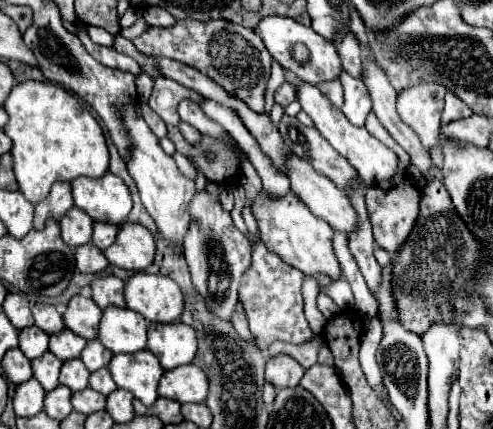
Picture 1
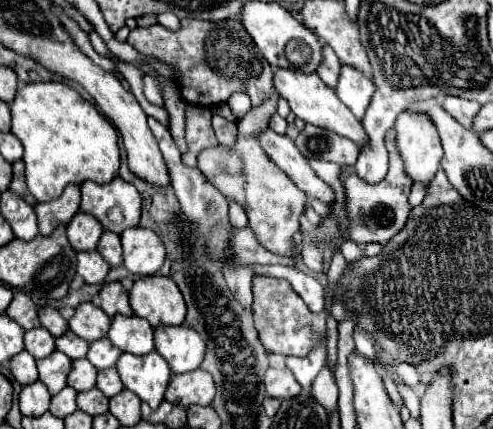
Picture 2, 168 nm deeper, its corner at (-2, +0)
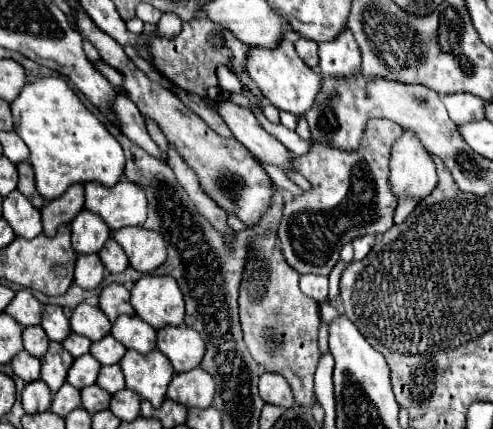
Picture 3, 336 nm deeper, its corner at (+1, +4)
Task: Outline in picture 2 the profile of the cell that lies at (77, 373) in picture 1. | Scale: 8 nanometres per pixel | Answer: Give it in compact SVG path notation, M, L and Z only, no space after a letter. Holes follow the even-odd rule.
M80 358L80 360L74 360L72 364L72 370L68 374L68 386L72 386L74 390L78 392L84 392L84 390L90 390L96 386L96 368L86 360L86 358Z

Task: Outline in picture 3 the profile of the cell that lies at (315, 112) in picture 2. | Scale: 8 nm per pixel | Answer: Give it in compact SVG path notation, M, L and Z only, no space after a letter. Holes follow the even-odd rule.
M283 40L275 50L251 48L247 56L247 72L273 106L297 116L303 116L313 106L313 100L321 90L321 76L299 58L291 40Z

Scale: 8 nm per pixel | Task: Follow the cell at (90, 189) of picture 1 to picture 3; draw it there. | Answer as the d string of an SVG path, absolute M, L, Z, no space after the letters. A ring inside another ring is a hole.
M119 180L111 188L87 182L85 208L99 214L113 232L123 226L141 226L147 218L145 192L129 180Z

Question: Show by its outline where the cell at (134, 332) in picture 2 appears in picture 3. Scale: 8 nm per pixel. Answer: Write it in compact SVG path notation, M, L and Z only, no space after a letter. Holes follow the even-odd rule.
M119 316L111 328L111 334L125 344L125 348L133 348L139 354L155 350L155 330L139 316Z

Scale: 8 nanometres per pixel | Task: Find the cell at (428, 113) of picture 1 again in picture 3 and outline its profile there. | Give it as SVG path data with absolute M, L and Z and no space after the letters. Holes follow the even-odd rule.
M403 130L391 148L389 184L397 198L415 196L419 200L437 186L433 156L409 130Z

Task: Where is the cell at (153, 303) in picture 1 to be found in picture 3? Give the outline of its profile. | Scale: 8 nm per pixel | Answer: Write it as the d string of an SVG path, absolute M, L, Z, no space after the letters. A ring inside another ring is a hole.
M145 274L131 290L131 304L139 318L155 330L179 326L185 318L185 304L177 282L171 276Z

